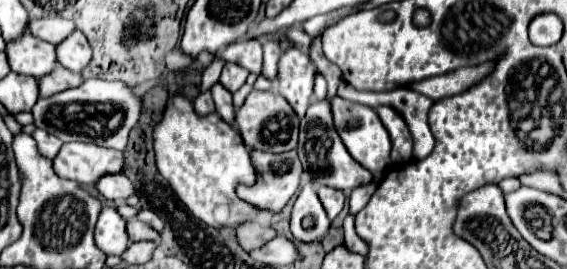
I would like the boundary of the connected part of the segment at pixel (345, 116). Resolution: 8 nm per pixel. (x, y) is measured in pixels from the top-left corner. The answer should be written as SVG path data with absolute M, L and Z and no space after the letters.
M332 97L330 99L330 109L332 109L332 117L334 117L334 127L336 127L342 143L344 143L344 147L348 149L348 153L360 165L364 165L376 179L386 175L386 171L390 167L392 141L390 141L390 135L388 135L386 127L382 125L378 113L374 109L370 109L370 107L350 103L350 101L342 99L342 97Z

